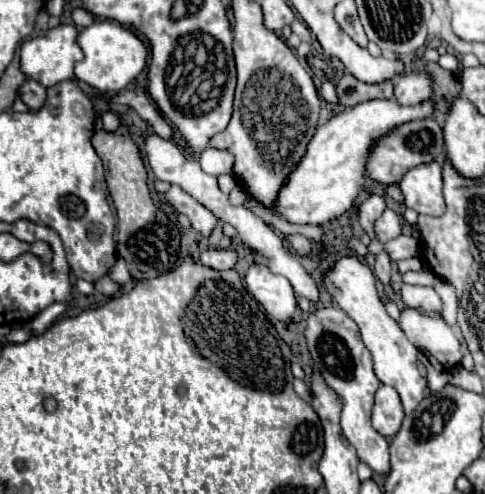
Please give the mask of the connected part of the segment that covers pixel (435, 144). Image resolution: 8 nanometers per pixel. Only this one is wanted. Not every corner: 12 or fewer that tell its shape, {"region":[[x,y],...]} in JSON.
{"region":[[434,119],[398,125],[374,141],[366,173],[398,183],[408,169],[444,159]]}

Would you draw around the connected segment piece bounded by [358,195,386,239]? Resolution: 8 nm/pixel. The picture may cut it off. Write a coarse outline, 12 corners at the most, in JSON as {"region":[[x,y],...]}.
{"region":[[370,195],[358,207],[362,229],[374,239],[372,225],[386,209],[382,195]]}

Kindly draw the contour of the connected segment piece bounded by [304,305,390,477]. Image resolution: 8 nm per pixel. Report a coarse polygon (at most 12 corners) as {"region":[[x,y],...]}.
{"region":[[336,305],[304,329],[310,357],[342,401],[342,431],[376,475],[388,441],[372,427],[372,371],[358,325]]}

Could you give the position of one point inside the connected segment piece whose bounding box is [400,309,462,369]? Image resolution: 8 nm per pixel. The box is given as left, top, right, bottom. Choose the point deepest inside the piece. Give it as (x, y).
(429, 331)

